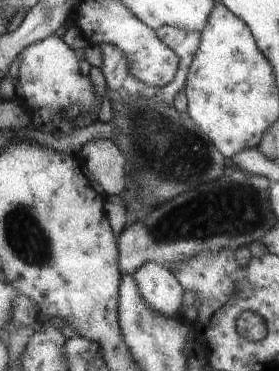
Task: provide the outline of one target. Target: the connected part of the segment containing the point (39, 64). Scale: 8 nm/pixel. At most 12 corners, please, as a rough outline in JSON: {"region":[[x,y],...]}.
{"region":[[56,35],[24,49],[20,99],[72,104],[99,122],[104,103],[82,57]]}

